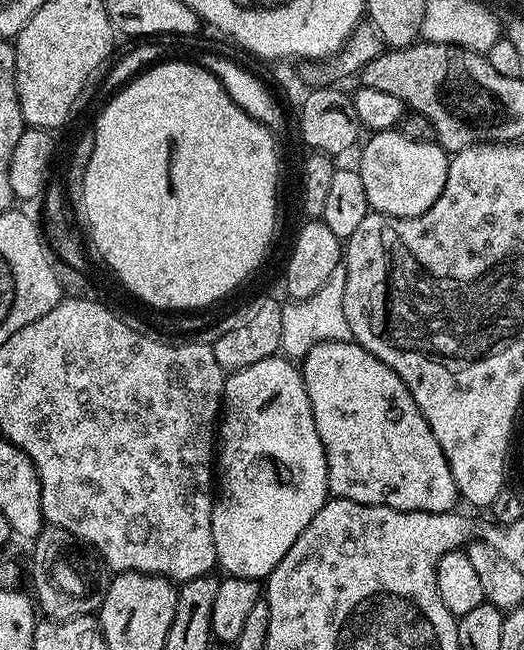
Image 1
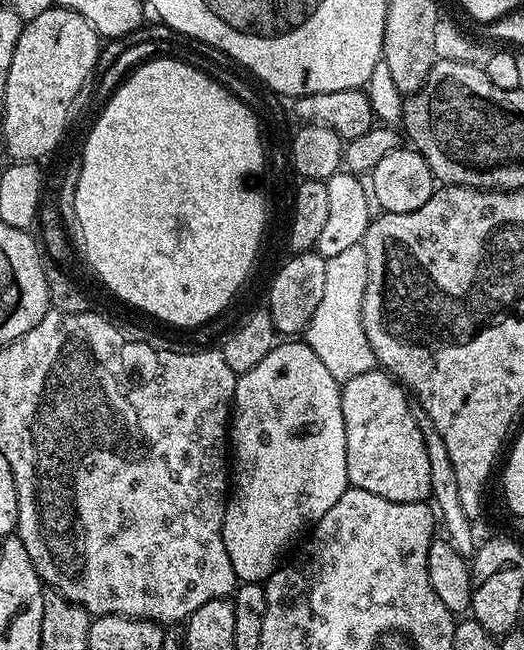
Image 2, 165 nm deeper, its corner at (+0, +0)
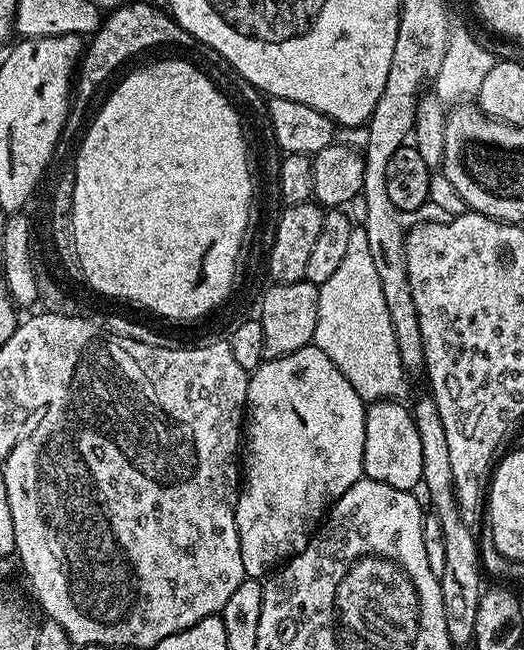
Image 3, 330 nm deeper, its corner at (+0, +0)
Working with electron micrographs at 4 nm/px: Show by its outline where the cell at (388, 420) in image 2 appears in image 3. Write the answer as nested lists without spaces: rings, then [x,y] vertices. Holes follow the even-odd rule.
[[[374,400],[367,405],[366,446],[364,447],[364,476],[377,480],[386,486],[394,486],[403,492],[419,489],[422,484],[422,438],[418,436],[415,419],[407,407],[403,408],[400,400]]]

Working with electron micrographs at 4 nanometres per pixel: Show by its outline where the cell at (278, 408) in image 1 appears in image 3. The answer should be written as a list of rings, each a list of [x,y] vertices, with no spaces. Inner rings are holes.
[[[309,346],[302,350],[294,350],[294,354],[285,356],[273,356],[265,359],[264,363],[256,367],[255,372],[248,377],[248,403],[246,405],[246,439],[242,444],[242,487],[240,497],[236,503],[236,521],[238,522],[238,542],[242,550],[242,566],[245,577],[264,578],[273,570],[279,569],[281,565],[297,556],[312,539],[313,532],[325,519],[326,513],[332,507],[334,501],[354,482],[358,482],[364,476],[364,447],[366,446],[366,401],[359,396],[346,382],[342,370],[322,354],[322,350],[315,346]]]

